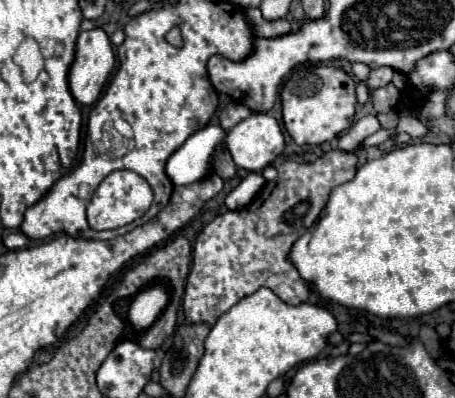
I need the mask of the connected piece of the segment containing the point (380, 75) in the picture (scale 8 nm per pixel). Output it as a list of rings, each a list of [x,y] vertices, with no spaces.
[[[374,68],[374,70],[370,72],[366,84],[368,84],[370,90],[376,90],[376,88],[380,88],[380,86],[386,86],[386,84],[392,80],[392,74],[394,74],[392,68]]]

